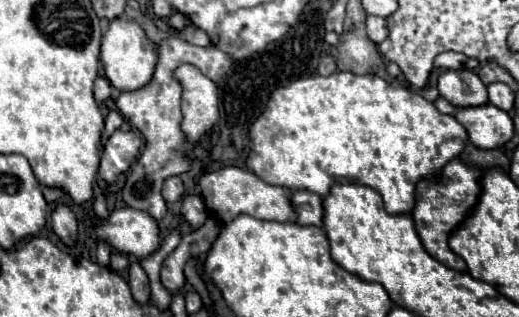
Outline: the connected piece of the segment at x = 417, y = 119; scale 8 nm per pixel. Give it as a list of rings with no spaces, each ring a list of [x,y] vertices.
[[[337,71],[329,77],[303,77],[287,87],[275,89],[267,101],[267,109],[251,125],[249,137],[253,149],[247,167],[269,185],[287,187],[291,191],[311,191],[327,197],[335,183],[361,183],[375,189],[391,215],[411,215],[415,209],[415,187],[421,179],[439,177],[443,165],[459,157],[469,139],[467,129],[453,117],[443,115],[433,103],[405,87],[395,87],[377,75],[355,75]]]

